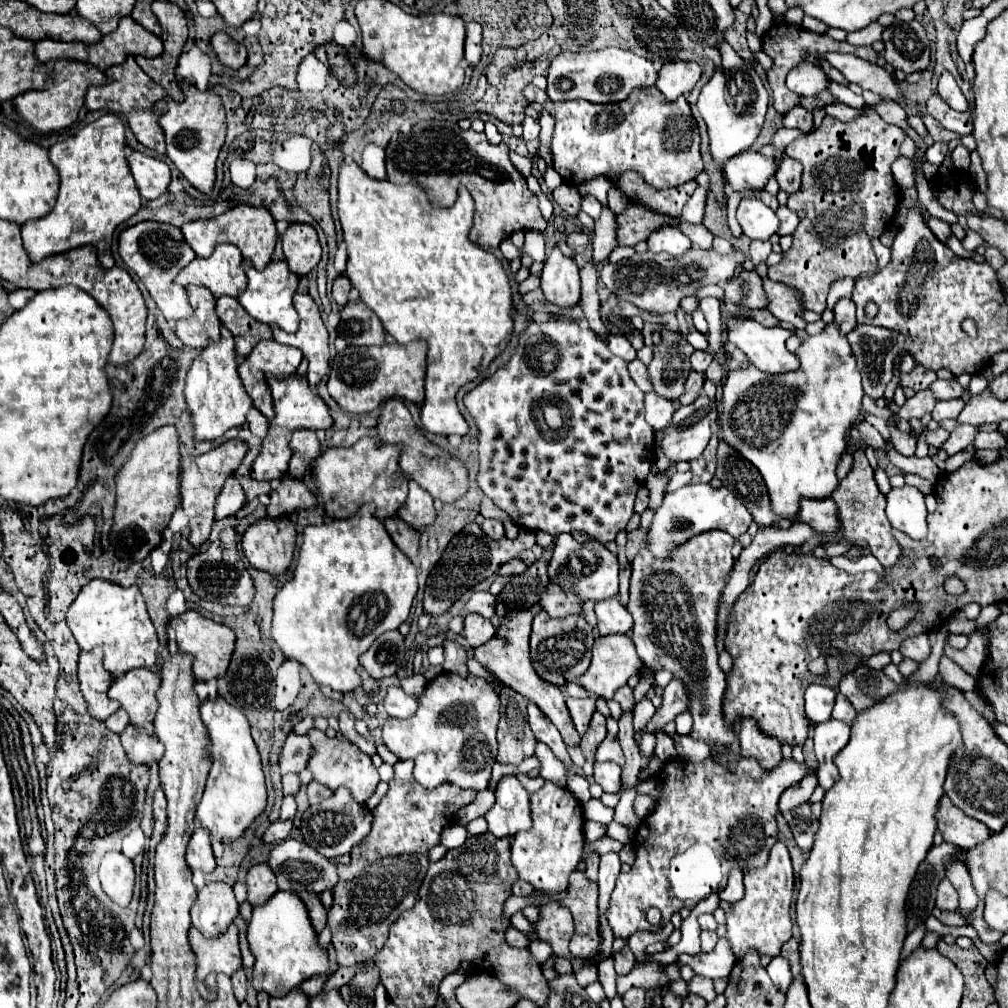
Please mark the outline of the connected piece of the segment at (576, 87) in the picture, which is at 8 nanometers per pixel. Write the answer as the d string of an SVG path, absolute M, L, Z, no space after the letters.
M604 48L604 50L596 50L596 52L562 52L558 54L552 64L550 64L550 72L548 72L548 98L550 100L574 100L574 98L582 98L588 102L622 102L628 98L628 94L634 88L650 88L656 84L658 78L658 70L654 68L654 64L646 58L636 56L630 50L622 50L622 48Z

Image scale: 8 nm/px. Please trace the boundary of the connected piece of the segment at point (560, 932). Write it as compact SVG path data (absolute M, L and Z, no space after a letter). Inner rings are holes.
M546 904L540 906L540 918L534 922L536 928L536 936L542 942L548 942L552 948L554 956L568 956L568 942L574 934L574 922L572 922L572 914L558 906Z

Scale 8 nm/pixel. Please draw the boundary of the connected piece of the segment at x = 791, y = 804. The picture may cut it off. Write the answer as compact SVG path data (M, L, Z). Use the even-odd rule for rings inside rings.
M810 774L810 776L804 776L802 782L790 786L788 790L784 790L782 796L780 796L780 812L786 812L790 808L796 808L798 804L808 802L808 798L812 796L816 786L818 786L816 774Z

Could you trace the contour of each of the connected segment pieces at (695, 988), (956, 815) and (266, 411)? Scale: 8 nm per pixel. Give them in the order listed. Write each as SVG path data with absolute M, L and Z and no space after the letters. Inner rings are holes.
M694 976L688 982L688 992L702 996L706 1002L712 1002L717 997L717 993L712 986L712 980L710 978L702 978L702 976Z
M948 796L942 798L938 810L938 830L942 832L944 842L964 850L972 850L990 836L990 830L984 824L978 824L978 820L966 816L960 808L950 804Z
M276 340L260 342L250 356L238 366L238 374L246 392L250 394L253 406L266 418L274 416L273 400L270 390L266 388L266 374L276 376L278 380L292 376L302 362L302 352L292 346L282 346ZM258 394L258 396L252 396Z

